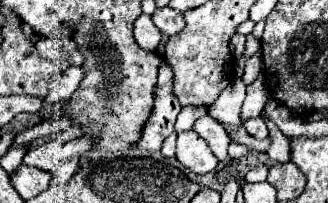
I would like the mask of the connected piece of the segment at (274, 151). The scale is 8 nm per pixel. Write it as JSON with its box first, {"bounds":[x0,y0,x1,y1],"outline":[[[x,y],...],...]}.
{"bounds":[262,114,290,162],"outline":[[[262,114],[262,118],[266,120],[266,124],[268,124],[268,130],[270,130],[270,136],[272,136],[272,146],[270,146],[270,150],[268,150],[268,156],[272,158],[272,160],[276,160],[276,162],[288,162],[290,160],[290,146],[288,146],[288,140],[286,140],[286,136]]]}

